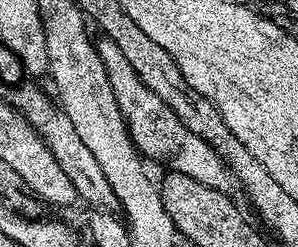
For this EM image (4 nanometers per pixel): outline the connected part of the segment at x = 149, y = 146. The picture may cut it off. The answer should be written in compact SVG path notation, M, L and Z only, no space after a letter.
M104 37L98 38L96 45L107 69L111 89L115 89L115 101L119 101L119 109L125 118L129 135L142 156L149 161L154 159L157 163L166 163L170 172L178 171L183 173L183 177L191 177L230 197L236 196L239 187L224 159L219 157L219 153L207 141L203 141L203 137L191 133L191 129L187 129L187 125L183 125L183 121L179 121L179 117L175 117L175 113L171 113L171 109L167 109L167 105L163 105L163 101L159 101L159 97L155 97L147 85L143 85L143 81L139 81L135 69L131 69L127 57L123 57L119 45Z

